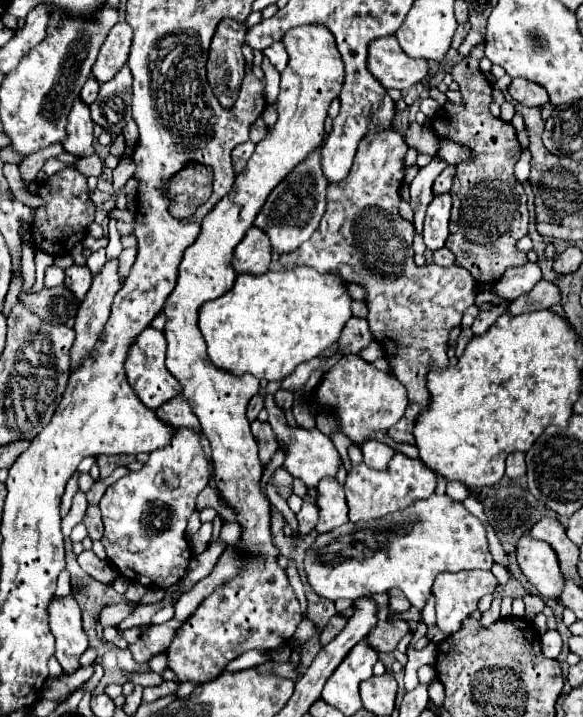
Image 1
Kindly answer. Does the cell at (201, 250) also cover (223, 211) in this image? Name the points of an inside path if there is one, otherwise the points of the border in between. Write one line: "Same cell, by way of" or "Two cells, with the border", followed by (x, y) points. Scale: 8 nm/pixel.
Same cell, by way of (211, 230)

